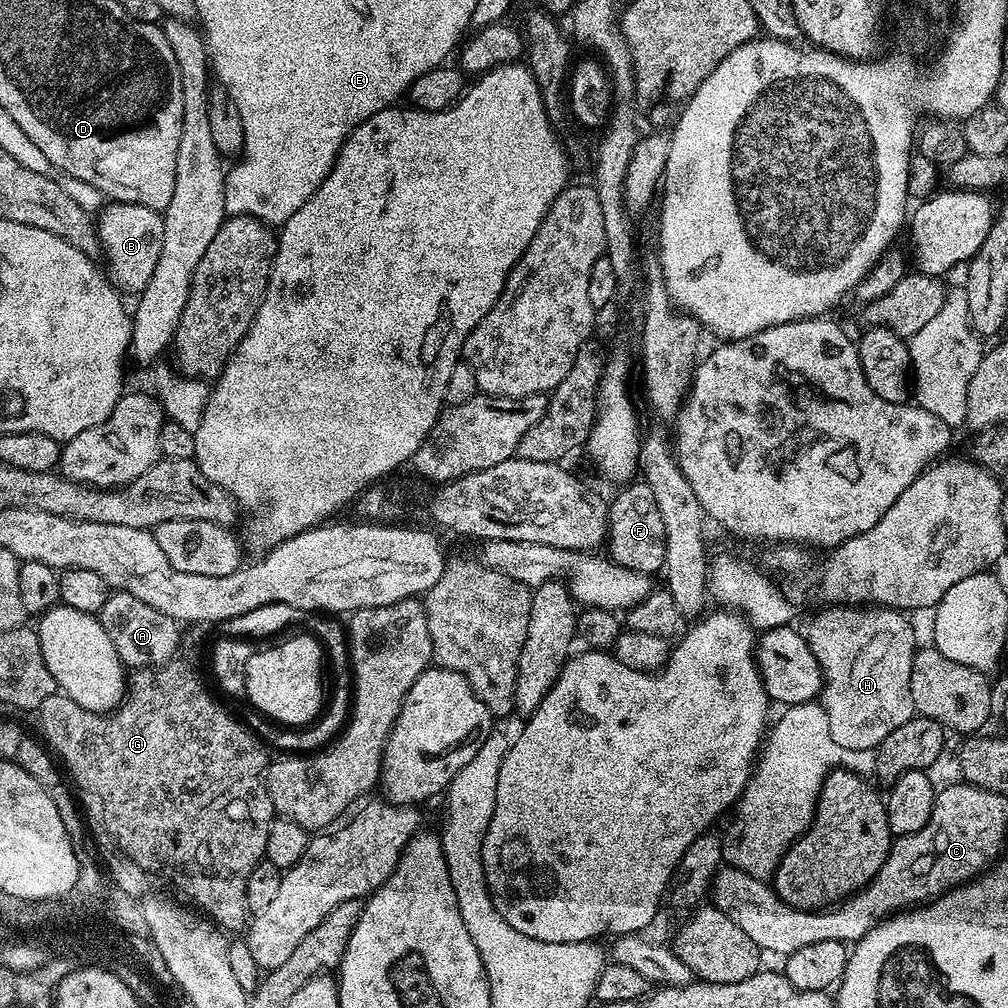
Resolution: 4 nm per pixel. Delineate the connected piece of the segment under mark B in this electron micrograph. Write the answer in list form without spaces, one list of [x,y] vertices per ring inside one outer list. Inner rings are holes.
[[[108,202],[95,217],[94,225],[96,237],[100,239],[102,260],[108,263],[106,272],[113,285],[125,293],[139,294],[150,282],[150,274],[154,274],[154,266],[158,266],[162,254],[163,215],[146,206]]]

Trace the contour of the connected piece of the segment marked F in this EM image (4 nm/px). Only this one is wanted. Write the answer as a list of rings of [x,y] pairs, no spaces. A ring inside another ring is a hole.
[[[628,482],[621,488],[624,489],[616,497],[611,497],[608,506],[607,555],[615,564],[630,570],[659,573],[666,558],[666,525],[662,523],[662,513],[658,510],[654,493],[643,482]]]

